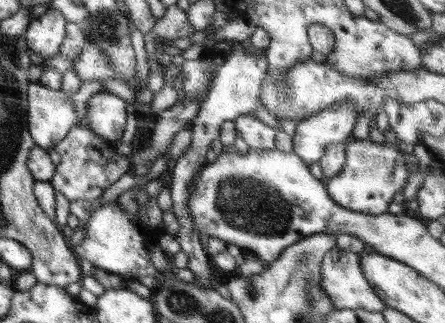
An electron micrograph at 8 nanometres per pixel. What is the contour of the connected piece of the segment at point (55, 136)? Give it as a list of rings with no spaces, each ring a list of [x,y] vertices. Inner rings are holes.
[[[39,81],[29,83],[27,88],[27,119],[29,131],[36,147],[51,149],[59,140],[65,138],[72,127],[86,114],[86,108],[90,97],[98,92],[104,92],[101,81],[85,82],[74,93],[68,96],[61,90],[50,90]]]

